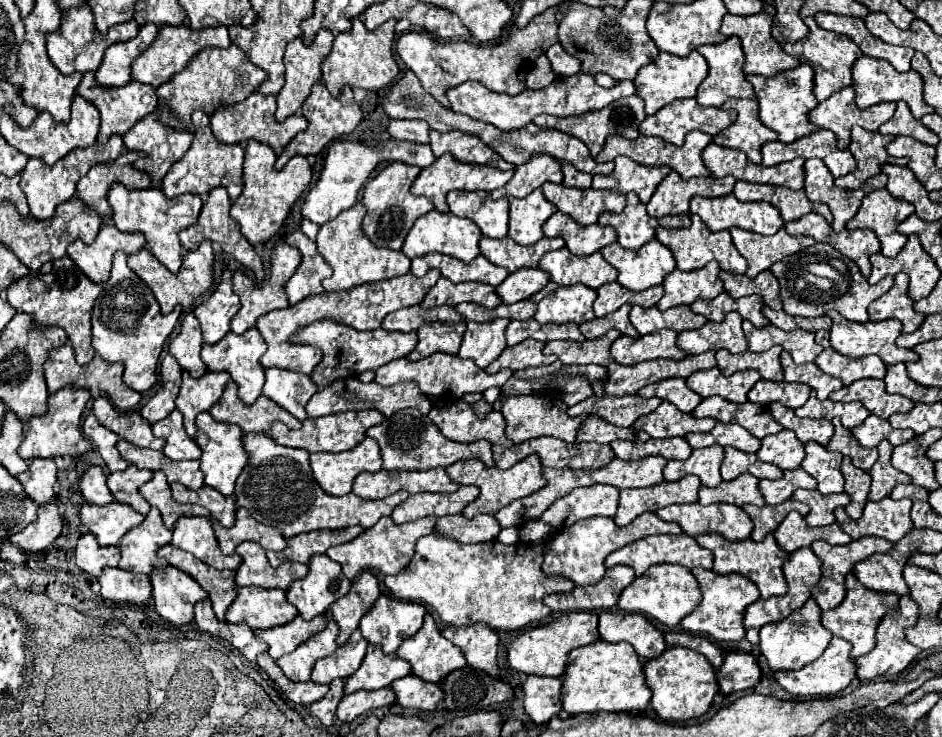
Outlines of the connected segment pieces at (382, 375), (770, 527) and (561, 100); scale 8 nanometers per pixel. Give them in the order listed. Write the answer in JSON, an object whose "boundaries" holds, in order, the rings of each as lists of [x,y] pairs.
{"boundaries":[[[[438,352],[438,354],[432,354],[432,356],[422,358],[418,362],[412,362],[408,358],[390,360],[388,364],[384,364],[384,368],[376,370],[376,378],[374,380],[378,384],[382,384],[382,386],[394,386],[398,382],[414,380],[426,396],[454,396],[454,398],[460,398],[460,396],[472,394],[472,392],[482,394],[490,386],[502,388],[510,378],[512,378],[512,370],[508,370],[508,368],[504,368],[504,370],[500,370],[500,372],[490,376],[482,368],[478,368],[472,360],[464,360],[460,356]]],[[[786,500],[786,502],[782,502],[782,504],[776,504],[776,506],[762,506],[762,508],[758,508],[758,506],[752,506],[752,504],[744,504],[744,512],[752,518],[752,522],[754,522],[754,530],[752,530],[752,534],[750,534],[750,538],[752,540],[756,540],[756,542],[760,542],[766,534],[770,534],[770,532],[774,532],[776,530],[776,526],[786,518],[786,514],[790,512],[790,510],[798,510],[802,516],[806,516],[808,514],[808,504],[802,504],[802,502],[798,502],[798,500]]],[[[578,72],[574,76],[558,76],[550,86],[546,86],[542,90],[524,90],[522,94],[516,94],[516,96],[496,94],[496,92],[488,90],[486,86],[482,86],[480,82],[464,82],[460,86],[448,90],[446,96],[448,96],[454,112],[466,114],[474,120],[494,124],[500,130],[516,130],[516,128],[524,128],[526,124],[530,124],[534,120],[534,116],[538,116],[538,114],[552,114],[558,118],[582,116],[584,112],[594,112],[594,110],[606,108],[614,100],[620,100],[624,96],[632,96],[634,92],[636,92],[636,88],[630,80],[618,82],[614,88],[606,90],[606,88],[596,84],[592,74]]]]}

